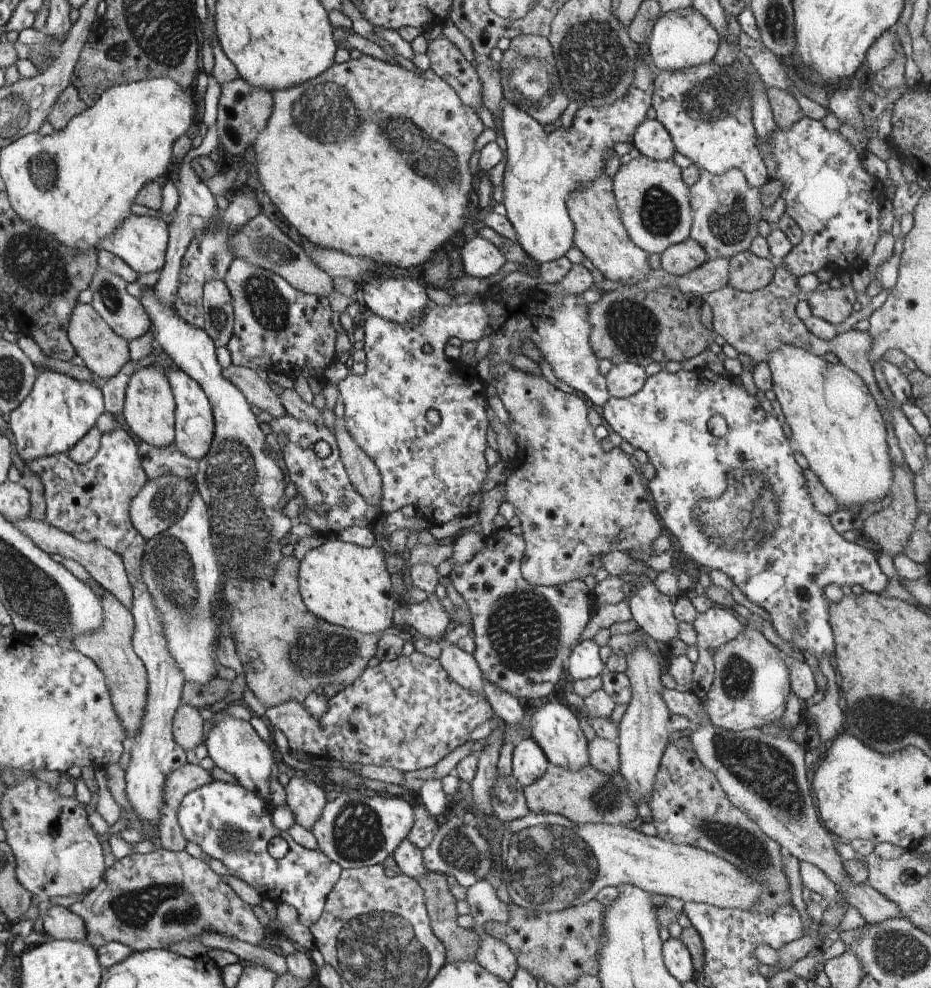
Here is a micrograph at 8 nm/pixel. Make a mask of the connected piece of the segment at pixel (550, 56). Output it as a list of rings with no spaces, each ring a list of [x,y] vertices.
[[[520,35],[514,37],[511,39],[507,51],[503,52],[501,74],[503,97],[511,105],[517,106],[520,110],[535,118],[542,126],[554,123],[564,110],[566,110],[570,101],[567,98],[567,94],[562,92],[563,88],[554,62],[555,56],[550,41],[538,35]]]

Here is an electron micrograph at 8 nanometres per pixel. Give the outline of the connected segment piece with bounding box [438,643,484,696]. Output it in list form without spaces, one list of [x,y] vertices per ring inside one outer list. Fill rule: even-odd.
[[[451,643],[441,648],[441,655],[438,659],[442,668],[454,682],[470,689],[473,693],[480,693],[484,696],[484,676],[473,654],[464,652],[457,644]]]

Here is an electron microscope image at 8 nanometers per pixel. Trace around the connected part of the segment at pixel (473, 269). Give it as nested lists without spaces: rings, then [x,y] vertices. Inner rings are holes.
[[[480,236],[470,240],[462,249],[461,260],[466,273],[481,279],[500,271],[507,261],[488,239]]]

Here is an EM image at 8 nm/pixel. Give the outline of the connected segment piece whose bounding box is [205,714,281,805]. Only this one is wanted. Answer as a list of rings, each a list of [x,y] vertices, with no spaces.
[[[217,714],[216,718],[217,724],[212,728],[205,742],[208,756],[212,758],[215,766],[235,776],[237,782],[246,787],[246,790],[252,791],[260,798],[265,799],[266,803],[273,805],[270,799],[270,774],[272,774],[274,763],[281,763],[275,747],[264,742],[254,732],[250,721],[234,717],[226,717],[224,720],[220,719],[220,714]]]

